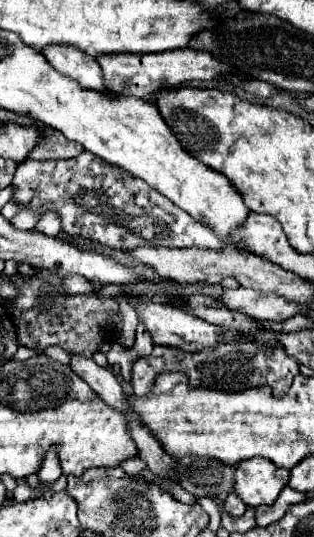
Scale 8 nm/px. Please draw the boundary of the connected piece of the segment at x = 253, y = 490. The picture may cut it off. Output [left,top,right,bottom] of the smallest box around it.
[234,456,288,508]

